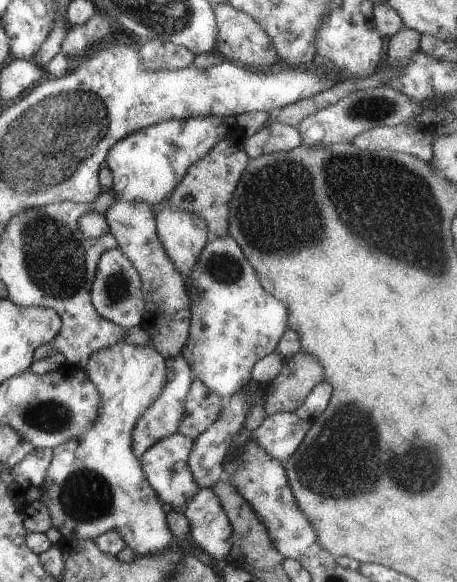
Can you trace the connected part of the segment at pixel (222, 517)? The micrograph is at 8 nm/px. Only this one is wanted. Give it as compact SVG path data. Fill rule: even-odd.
M200 487L195 496L187 500L183 514L189 522L192 541L217 561L229 558L231 524L211 487Z

